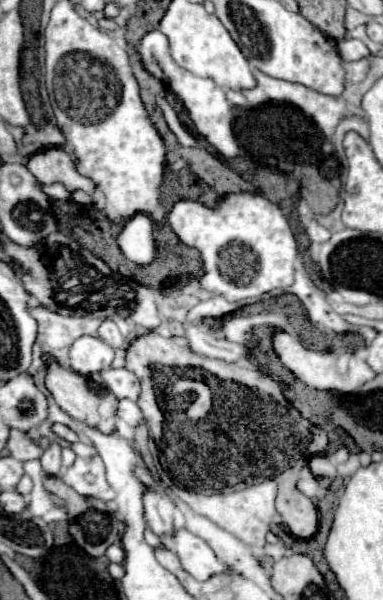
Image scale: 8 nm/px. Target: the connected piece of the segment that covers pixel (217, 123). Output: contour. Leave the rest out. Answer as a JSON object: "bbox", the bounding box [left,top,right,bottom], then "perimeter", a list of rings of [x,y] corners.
{"bbox":[140,30,238,158],"perimeter":[[[152,30],[150,34],[146,34],[142,38],[140,58],[142,58],[144,68],[154,78],[164,82],[170,88],[170,92],[174,92],[182,100],[186,112],[190,114],[190,118],[194,120],[194,124],[198,128],[198,134],[202,134],[224,158],[236,158],[238,156],[238,142],[236,142],[234,132],[232,132],[232,108],[226,100],[224,90],[214,80],[198,78],[198,76],[190,74],[188,70],[184,70],[182,66],[178,66],[174,62],[174,58],[170,56],[168,38],[160,30]]]}

